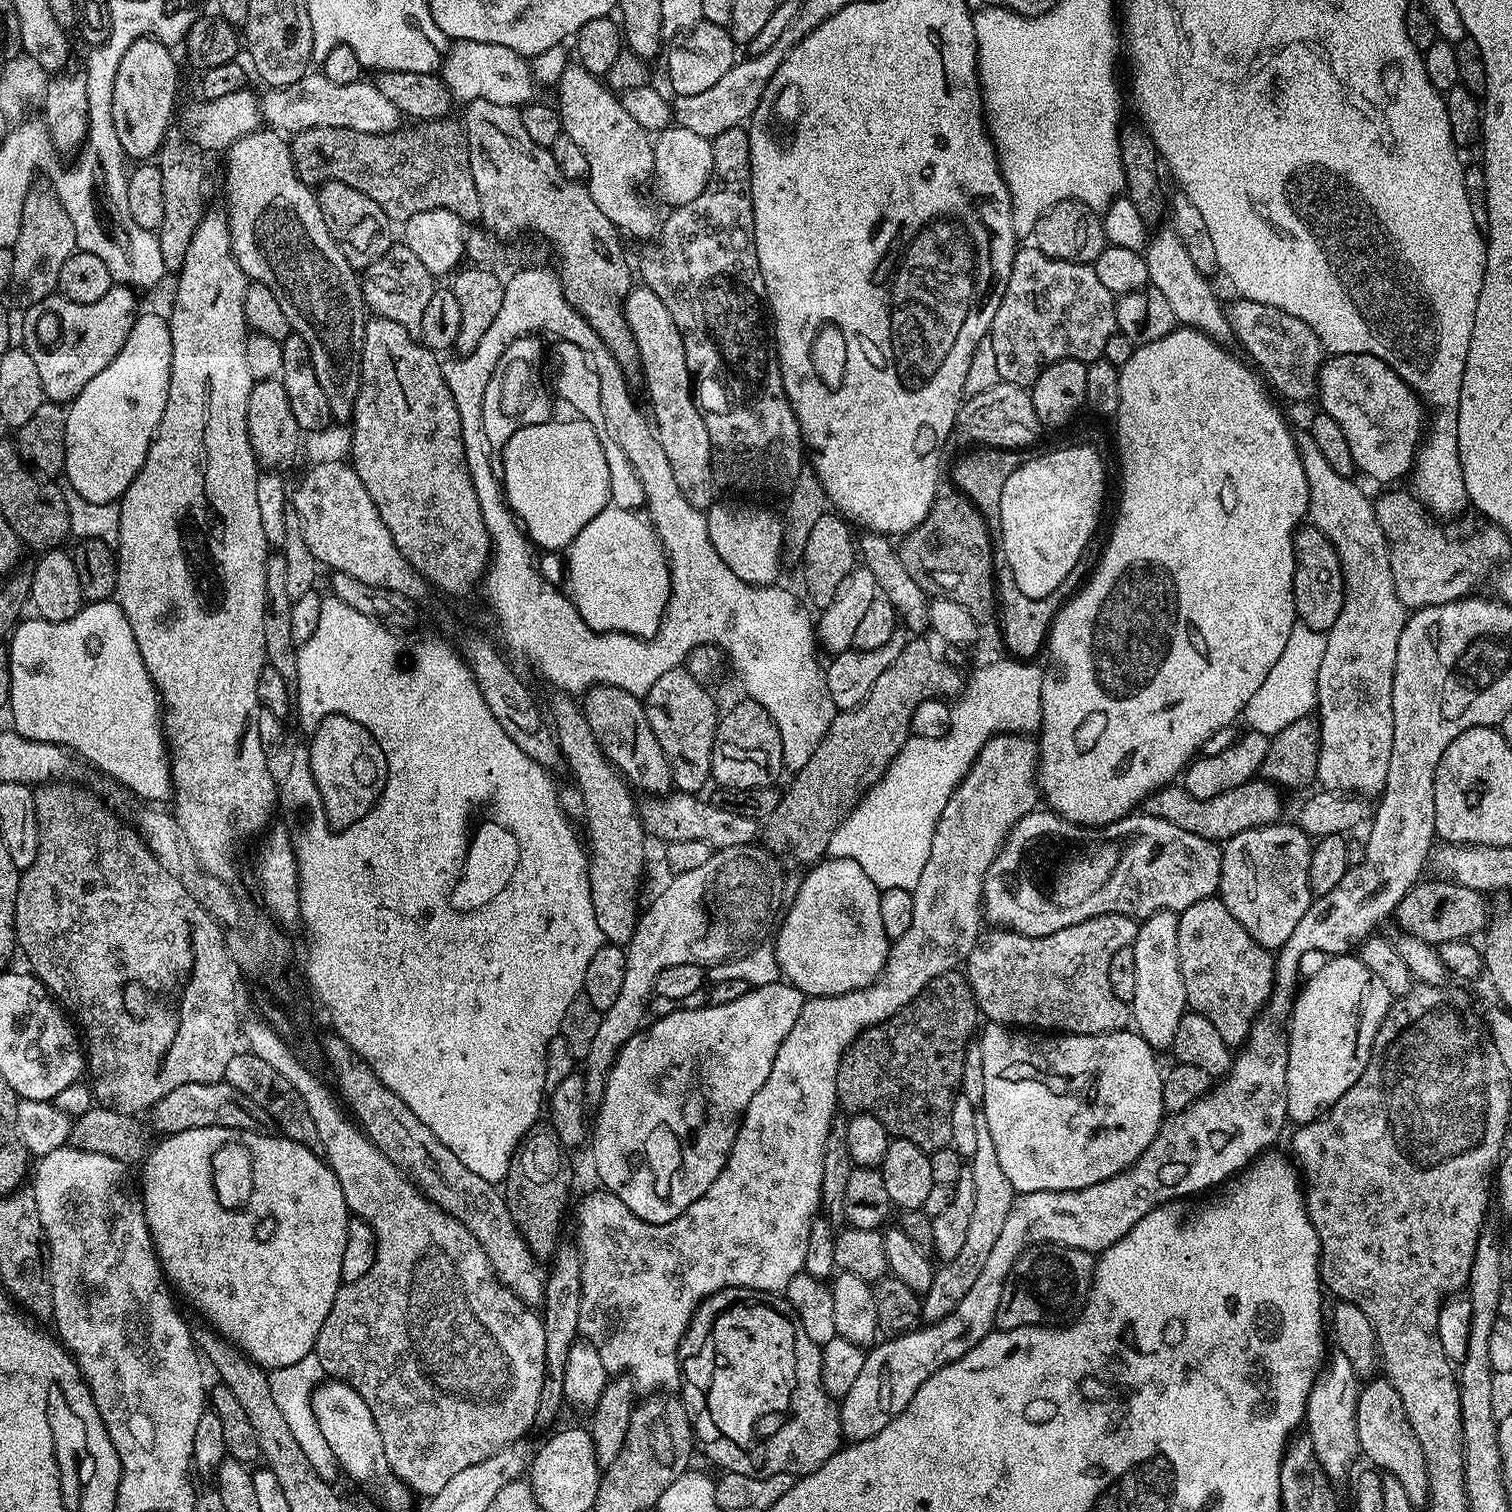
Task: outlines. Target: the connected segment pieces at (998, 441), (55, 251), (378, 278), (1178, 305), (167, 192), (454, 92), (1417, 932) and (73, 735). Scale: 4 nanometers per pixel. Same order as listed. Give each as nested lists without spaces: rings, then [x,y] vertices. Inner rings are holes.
[[[1001,382],[990,386],[990,390],[982,390],[982,394],[967,397],[961,403],[955,431],[973,440],[971,443],[976,446],[1025,450],[1039,438],[1042,425],[1031,395],[1019,384]]]
[[[39,190],[28,193],[22,206],[20,233],[11,251],[13,278],[10,288],[13,293],[16,291],[21,305],[37,304],[57,291],[58,273],[66,263],[66,258],[70,258],[73,252],[77,251],[74,222],[70,222],[70,214],[66,214],[61,197]]]
[[[403,246],[393,247],[378,262],[362,272],[362,291],[364,303],[369,309],[373,308],[376,316],[384,316],[390,322],[398,322],[406,331],[413,334],[419,333],[422,326],[422,313],[430,303],[430,294],[434,291],[434,277],[409,248]]]
[[[1164,226],[1156,231],[1151,233],[1146,245],[1148,279],[1151,287],[1162,290],[1166,302],[1170,302],[1174,310],[1177,325],[1194,328],[1210,337],[1215,344],[1231,345],[1234,337],[1230,330],[1230,322],[1226,322],[1225,305],[1222,300],[1220,304],[1215,290],[1212,289],[1213,281],[1202,275],[1198,266],[1194,266],[1190,254],[1186,254],[1182,238],[1178,238],[1178,234],[1173,232],[1171,227]]]
[[[173,126],[164,135],[164,141],[158,153],[158,163],[162,170],[162,199],[166,207],[162,213],[162,226],[158,229],[162,262],[169,273],[179,273],[184,265],[186,252],[203,218],[204,205],[204,160],[205,153],[198,145],[189,140],[179,127]]]
[[[457,40],[447,49],[442,65],[442,79],[444,85],[450,90],[453,101],[489,100],[490,102],[498,102],[498,106],[520,108],[525,104],[533,103],[537,99],[536,80],[532,77],[528,64],[529,61],[525,57],[518,55],[506,46],[494,46],[490,42]]]
[[[1442,878],[1435,879],[1425,879],[1413,884],[1397,906],[1394,920],[1404,927],[1403,931],[1433,946],[1476,938],[1472,936],[1478,935],[1480,931],[1481,935],[1490,924],[1488,904],[1484,901],[1487,900],[1485,893],[1475,892],[1466,886]]]
[[[115,599],[94,600],[85,603],[83,608],[74,614],[74,618],[66,618],[66,622],[50,622],[39,618],[21,619],[12,629],[6,645],[8,670],[10,672],[10,694],[8,695],[7,711],[12,712],[11,727],[18,735],[36,743],[58,744],[61,748],[71,750],[81,761],[93,764],[100,772],[105,772],[112,780],[117,780],[124,788],[129,788],[136,796],[141,796],[144,802],[171,801],[172,798],[172,765],[170,753],[164,735],[162,723],[162,701],[156,691],[154,682],[142,662],[142,654],[138,650],[138,642],[134,642],[134,630],[130,630],[130,622],[120,609]]]

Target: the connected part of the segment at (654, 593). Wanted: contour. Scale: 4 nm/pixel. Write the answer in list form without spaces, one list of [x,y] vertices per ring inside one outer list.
[[[607,506],[578,532],[566,550],[569,599],[588,628],[595,632],[620,632],[640,639],[652,639],[660,629],[671,584],[668,562],[655,529],[639,516],[636,512]]]

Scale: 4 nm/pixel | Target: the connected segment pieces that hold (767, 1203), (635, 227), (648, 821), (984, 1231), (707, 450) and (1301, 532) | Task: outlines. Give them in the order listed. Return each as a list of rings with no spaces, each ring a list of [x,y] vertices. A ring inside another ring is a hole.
[[[1001,732],[998,736],[990,737],[986,746],[982,746],[978,758],[974,758],[970,770],[964,775],[962,782],[954,790],[954,794],[950,794],[950,802],[946,802],[946,810],[942,810],[942,814],[938,818],[938,826],[934,826],[934,838],[930,838],[930,858],[926,858],[926,866],[922,869],[922,878],[918,878],[918,886],[912,892],[914,918],[910,921],[910,927],[906,930],[906,934],[902,934],[902,938],[891,941],[888,960],[884,963],[884,971],[880,979],[875,980],[873,984],[862,990],[854,990],[841,996],[814,996],[805,999],[802,1010],[798,1014],[798,1019],[794,1021],[794,1026],[790,1029],[790,1034],[786,1034],[786,1038],[782,1038],[782,1046],[778,1046],[774,1066],[770,1066],[770,1078],[766,1078],[766,1082],[762,1082],[762,1090],[758,1090],[758,1094],[754,1094],[754,1098],[750,1098],[750,1106],[744,1111],[740,1121],[740,1129],[736,1132],[732,1153],[728,1156],[726,1166],[718,1174],[718,1178],[714,1178],[714,1182],[708,1187],[706,1194],[702,1194],[702,1198],[698,1198],[687,1210],[678,1214],[678,1218],[674,1218],[665,1224],[651,1224],[642,1218],[638,1218],[628,1209],[626,1202],[622,1202],[622,1198],[618,1198],[613,1192],[607,1190],[590,1193],[577,1206],[574,1243],[580,1249],[580,1285],[582,1286],[579,1335],[585,1341],[591,1343],[598,1352],[605,1370],[609,1374],[628,1376],[632,1380],[637,1393],[656,1394],[661,1390],[679,1389],[680,1359],[678,1358],[678,1346],[684,1341],[684,1335],[690,1326],[696,1308],[707,1296],[712,1296],[715,1292],[721,1292],[723,1288],[749,1288],[759,1292],[780,1294],[783,1293],[784,1288],[790,1282],[790,1278],[794,1278],[799,1272],[804,1271],[806,1246],[810,1242],[810,1226],[817,1220],[818,1213],[821,1211],[822,1154],[826,1146],[826,1138],[832,1129],[832,1121],[838,1112],[836,1079],[838,1078],[840,1060],[844,1057],[847,1048],[865,1028],[872,1028],[883,1020],[889,1020],[894,1014],[898,1014],[898,1010],[905,1008],[934,978],[959,969],[976,948],[982,935],[980,924],[982,925],[984,875],[1000,852],[1000,848],[1003,846],[1005,838],[1010,834],[1010,830],[1022,817],[1030,814],[1037,807],[1036,764],[1039,760],[1040,749],[1037,741],[1028,734]]]
[[[572,62],[560,76],[558,111],[563,135],[574,138],[582,154],[586,154],[586,187],[598,210],[602,210],[625,237],[637,236],[640,240],[651,241],[660,231],[662,216],[642,193],[636,191],[653,179],[653,137],[626,114],[620,96],[579,62]]]
[[[672,792],[665,795],[663,798],[649,799],[648,803],[642,804],[640,808],[641,824],[644,827],[645,833],[649,837],[656,837],[664,840],[663,843],[669,844],[674,841],[705,841],[713,847],[729,848],[730,846],[740,846],[753,843],[760,832],[759,821],[752,818],[745,818],[742,814],[735,814],[734,811],[722,810],[720,807],[713,804],[707,799],[698,797],[693,793]]]
[[[977,1114],[974,1118],[974,1130],[978,1133],[978,1147],[970,1158],[970,1174],[974,1178],[974,1215],[970,1218],[970,1226],[966,1230],[966,1242],[962,1242],[962,1250],[954,1258],[943,1261],[936,1268],[934,1282],[930,1282],[930,1290],[922,1294],[920,1302],[920,1319],[924,1324],[933,1324],[962,1298],[966,1298],[966,1293],[974,1282],[978,1282],[978,1274],[982,1274],[982,1265],[986,1262],[990,1250],[994,1250],[994,1242],[998,1242],[998,1234],[1002,1234],[1002,1225],[1006,1223],[1006,1218],[1010,1218],[1014,1193],[1010,1186],[1010,1178],[1002,1170],[998,1162],[998,1150],[994,1147],[994,1138],[990,1138],[990,1126],[982,1114]]]
[[[643,286],[633,287],[624,297],[623,305],[624,317],[638,346],[642,384],[648,387],[648,404],[652,407],[650,416],[662,446],[662,454],[666,454],[670,461],[674,482],[678,482],[678,490],[682,490],[686,502],[695,508],[707,509],[714,500],[712,447],[704,416],[700,412],[700,405],[696,403],[694,381],[688,370],[682,334],[678,326],[674,326],[670,310],[662,306],[662,298],[658,298],[654,290]]]
[[[1311,522],[1297,528],[1292,545],[1296,551],[1292,597],[1296,603],[1299,623],[1326,634],[1334,626],[1334,622],[1338,622],[1338,614],[1342,614],[1344,575],[1340,559],[1322,530],[1318,530]]]

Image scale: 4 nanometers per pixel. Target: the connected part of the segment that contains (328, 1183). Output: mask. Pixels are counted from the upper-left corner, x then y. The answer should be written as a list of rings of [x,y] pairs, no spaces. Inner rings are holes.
[[[203,1128],[182,1130],[173,1136],[163,1137],[159,1142],[161,1144],[157,1148],[155,1145],[143,1161],[144,1177],[138,1180],[138,1188],[142,1193],[144,1217],[152,1239],[152,1249],[160,1260],[164,1279],[178,1296],[180,1291],[181,1301],[184,1299],[194,1311],[201,1312],[208,1319],[205,1321],[229,1344],[235,1344],[247,1354],[253,1364],[271,1370],[294,1366],[294,1362],[302,1362],[302,1358],[313,1355],[318,1330],[322,1330],[322,1322],[326,1322],[326,1314],[330,1314],[330,1306],[334,1306],[334,1298],[342,1283],[342,1253],[346,1251],[346,1226],[350,1215],[346,1198],[342,1198],[342,1186],[338,1186],[338,1178],[332,1173],[332,1169],[317,1153],[306,1150],[306,1146],[289,1140],[283,1134],[263,1136],[246,1130]]]

